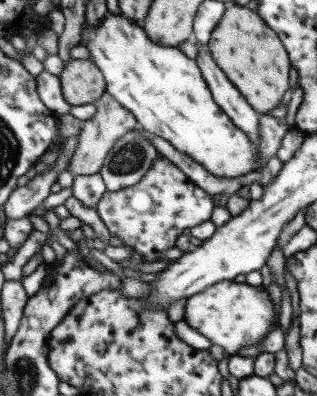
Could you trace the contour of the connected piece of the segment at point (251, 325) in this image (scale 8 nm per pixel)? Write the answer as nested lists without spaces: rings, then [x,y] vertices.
[[[223,281],[208,286],[199,294],[190,296],[185,304],[183,322],[187,322],[191,328],[195,328],[199,334],[209,338],[212,344],[222,346],[230,355],[218,362],[218,368],[222,375],[228,376],[228,362],[232,356],[237,355],[239,349],[245,346],[255,345],[264,337],[275,322],[279,322],[279,314],[275,304],[269,296],[269,292],[263,287],[255,287],[250,284],[236,281]]]

